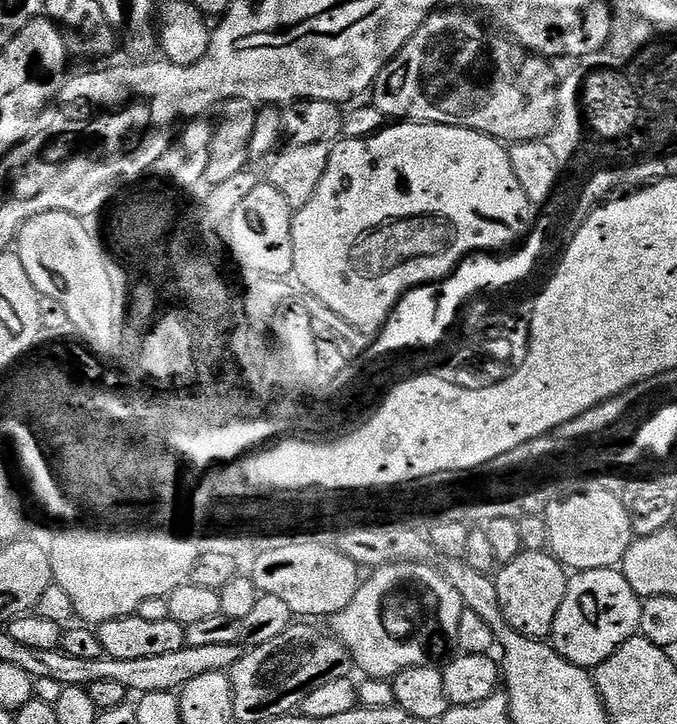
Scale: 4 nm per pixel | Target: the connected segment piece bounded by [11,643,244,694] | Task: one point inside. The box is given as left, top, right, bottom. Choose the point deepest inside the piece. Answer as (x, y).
(168, 672)

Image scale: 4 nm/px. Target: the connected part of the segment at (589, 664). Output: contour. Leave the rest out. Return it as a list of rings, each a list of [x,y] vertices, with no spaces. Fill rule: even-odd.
[[[619,567],[576,572],[569,579],[566,598],[558,606],[558,618],[550,633],[550,644],[574,666],[594,670],[614,654],[631,636],[637,635],[642,622],[642,598],[626,582]]]

